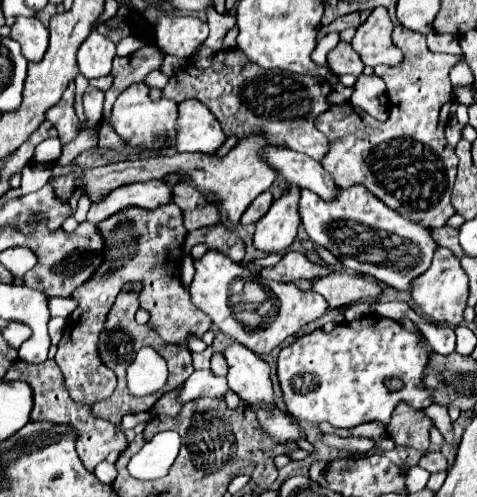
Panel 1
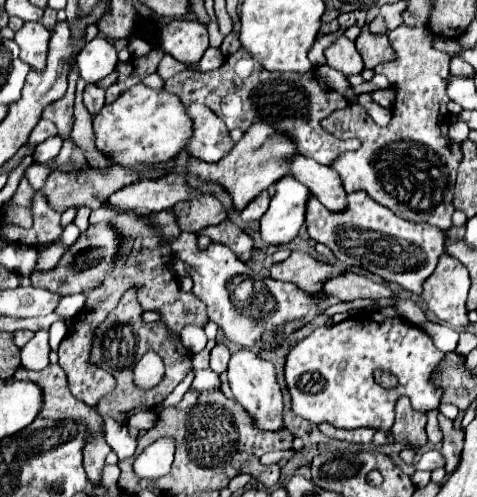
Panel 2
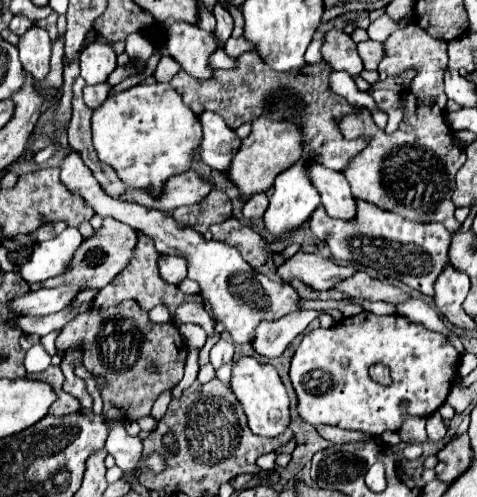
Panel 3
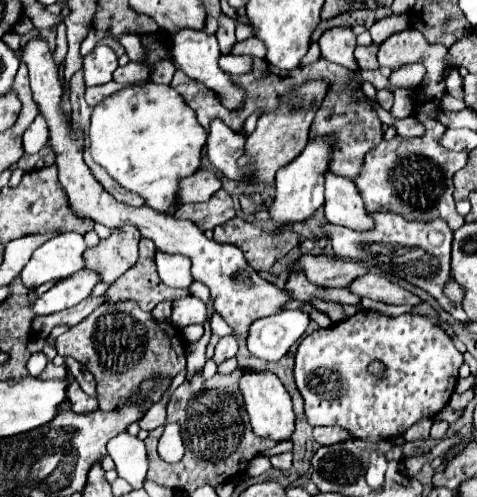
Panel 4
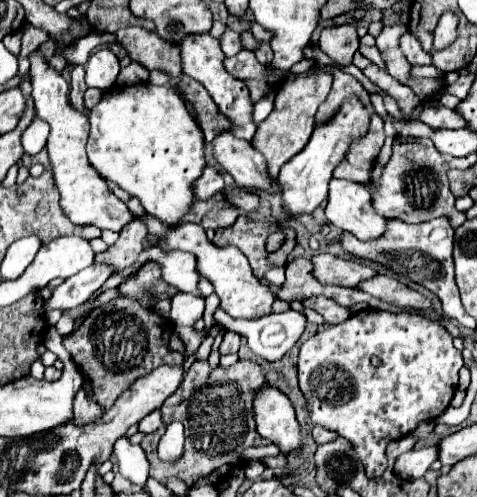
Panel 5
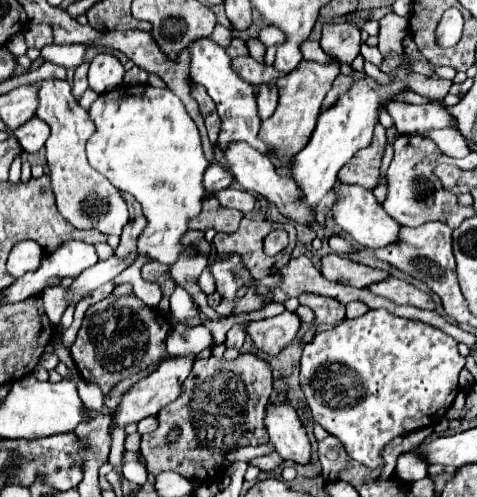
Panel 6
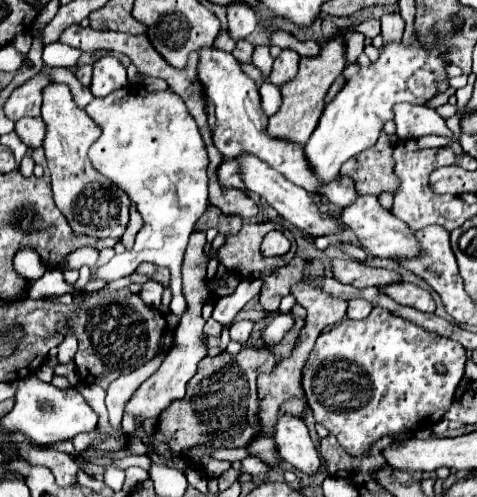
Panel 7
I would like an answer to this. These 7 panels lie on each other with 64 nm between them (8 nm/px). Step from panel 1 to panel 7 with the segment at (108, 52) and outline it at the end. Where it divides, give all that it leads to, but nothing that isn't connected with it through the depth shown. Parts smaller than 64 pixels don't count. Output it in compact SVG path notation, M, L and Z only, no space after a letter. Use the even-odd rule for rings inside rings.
M102 56L94 62L94 72L92 72L92 84L90 90L94 96L102 98L108 96L110 92L124 88L128 84L126 78L126 68L112 56Z

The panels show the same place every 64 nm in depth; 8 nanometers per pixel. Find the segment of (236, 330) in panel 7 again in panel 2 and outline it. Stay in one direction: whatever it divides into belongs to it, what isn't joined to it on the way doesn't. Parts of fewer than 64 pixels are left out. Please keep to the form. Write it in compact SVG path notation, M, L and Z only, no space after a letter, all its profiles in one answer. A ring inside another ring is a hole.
M216 344L210 352L210 368L216 372L216 374L222 374L226 372L226 366L228 366L228 358L230 358L230 350L222 344Z

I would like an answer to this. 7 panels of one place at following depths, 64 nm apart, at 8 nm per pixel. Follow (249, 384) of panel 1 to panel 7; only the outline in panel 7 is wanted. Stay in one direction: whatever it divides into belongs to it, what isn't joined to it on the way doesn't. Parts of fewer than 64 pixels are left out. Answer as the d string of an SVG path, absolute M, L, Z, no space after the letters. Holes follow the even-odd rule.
M282 414L276 420L274 442L282 460L290 462L296 470L304 474L314 474L320 466L318 450L310 440L306 424L292 414Z

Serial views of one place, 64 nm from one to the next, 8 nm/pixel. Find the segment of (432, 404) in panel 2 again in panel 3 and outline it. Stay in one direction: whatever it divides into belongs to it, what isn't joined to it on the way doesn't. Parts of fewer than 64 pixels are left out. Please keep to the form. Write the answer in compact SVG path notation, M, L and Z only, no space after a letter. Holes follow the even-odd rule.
M360 312L358 316L344 318L328 330L316 328L302 338L290 362L290 382L298 396L296 410L312 426L332 424L346 430L362 430L370 436L380 436L386 430L396 432L402 424L400 402L408 402L408 414L412 416L430 416L442 406L454 374L452 364L456 364L458 360L460 352L446 344L442 334L432 332L422 324L414 324L412 320L398 314L376 316L372 312ZM374 364L384 364L390 368L390 386L380 386L372 382L372 378L368 376L368 368Z

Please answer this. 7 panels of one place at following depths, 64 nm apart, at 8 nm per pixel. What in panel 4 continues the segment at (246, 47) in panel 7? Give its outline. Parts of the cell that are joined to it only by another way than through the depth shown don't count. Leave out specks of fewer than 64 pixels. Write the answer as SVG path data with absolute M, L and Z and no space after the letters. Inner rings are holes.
M220 14L218 16L218 32L216 32L216 38L220 42L220 52L222 54L230 54L230 48L236 42L236 38L234 38L234 20L228 18L226 14Z

